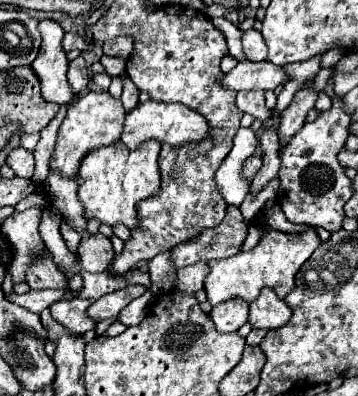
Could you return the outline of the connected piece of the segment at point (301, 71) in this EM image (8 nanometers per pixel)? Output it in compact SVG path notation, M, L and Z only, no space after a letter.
M321 55L312 58L312 60L306 60L306 62L298 62L298 64L286 64L282 66L282 70L286 72L288 80L282 88L282 92L278 94L278 102L276 102L276 110L282 112L294 98L294 94L298 90L304 88L306 82L310 82L318 72L320 72Z

